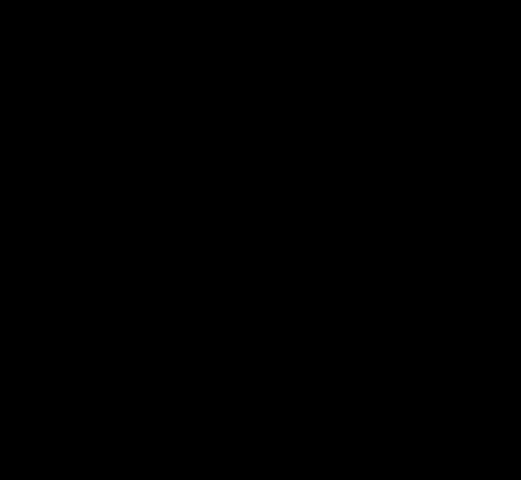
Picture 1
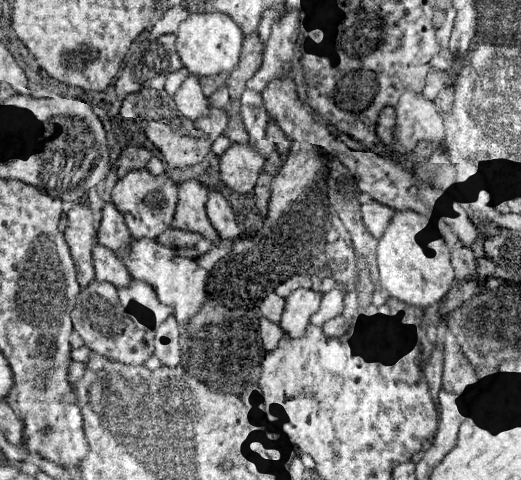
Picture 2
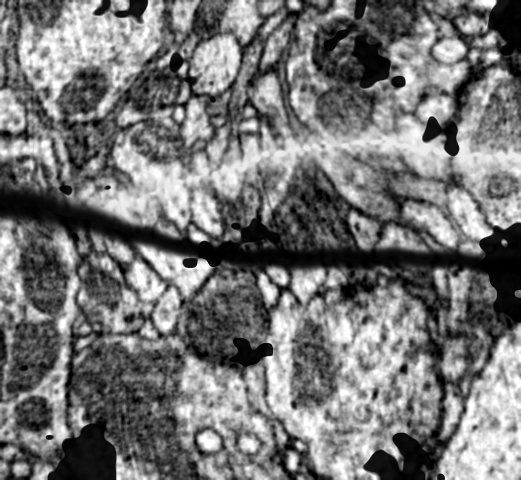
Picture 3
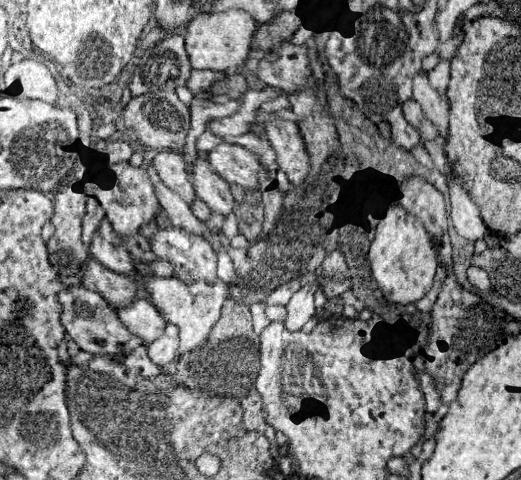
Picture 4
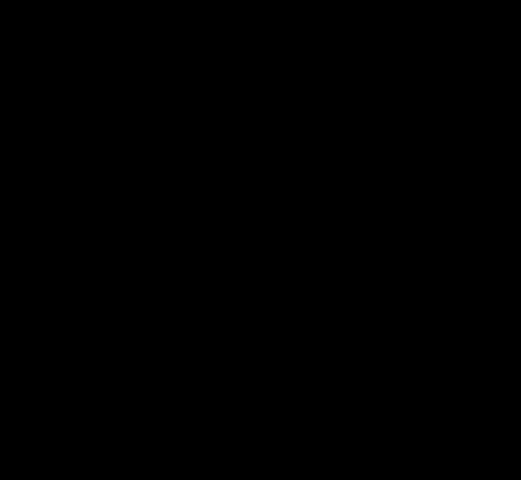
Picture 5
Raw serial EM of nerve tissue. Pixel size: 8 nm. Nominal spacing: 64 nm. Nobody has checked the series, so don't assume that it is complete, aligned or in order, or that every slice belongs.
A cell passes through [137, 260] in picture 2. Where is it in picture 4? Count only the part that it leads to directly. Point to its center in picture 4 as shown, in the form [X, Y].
[196, 310]

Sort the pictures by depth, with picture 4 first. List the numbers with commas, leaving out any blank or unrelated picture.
4, 3, 2

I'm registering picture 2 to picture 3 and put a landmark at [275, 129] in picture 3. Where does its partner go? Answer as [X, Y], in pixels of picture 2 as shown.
[285, 112]

